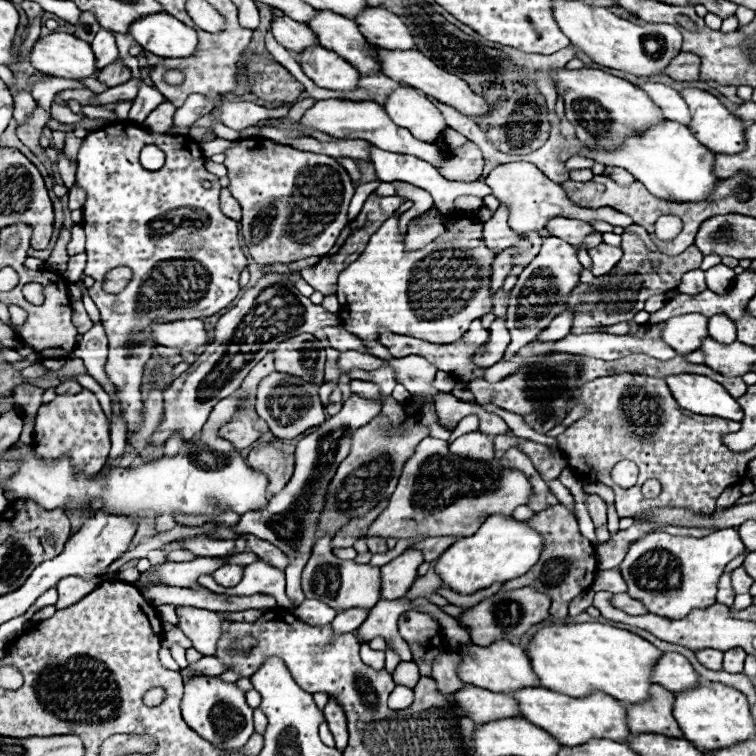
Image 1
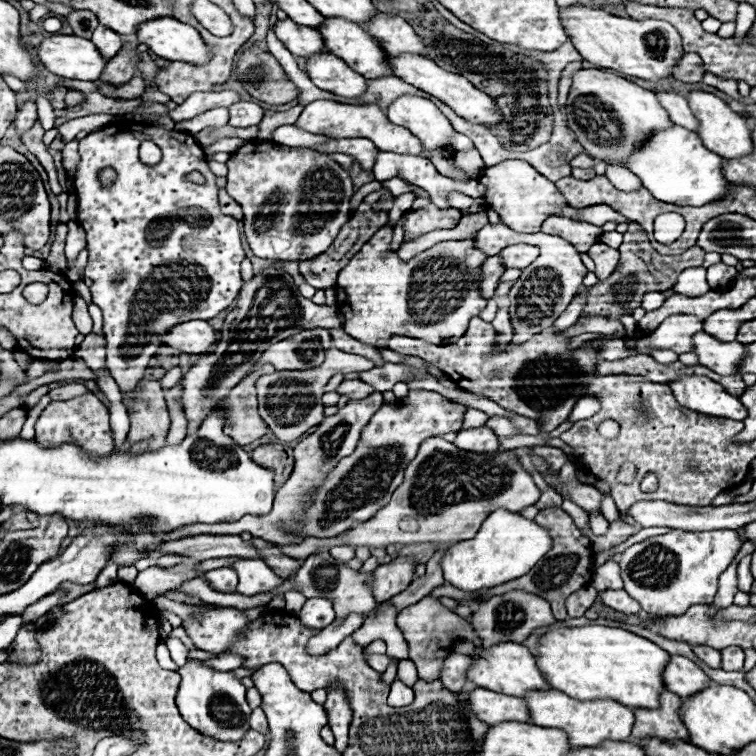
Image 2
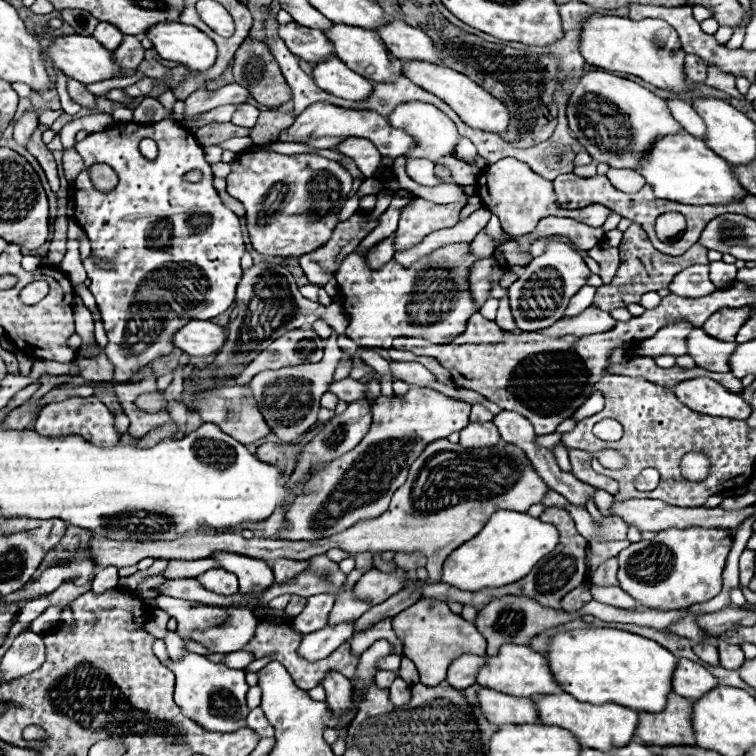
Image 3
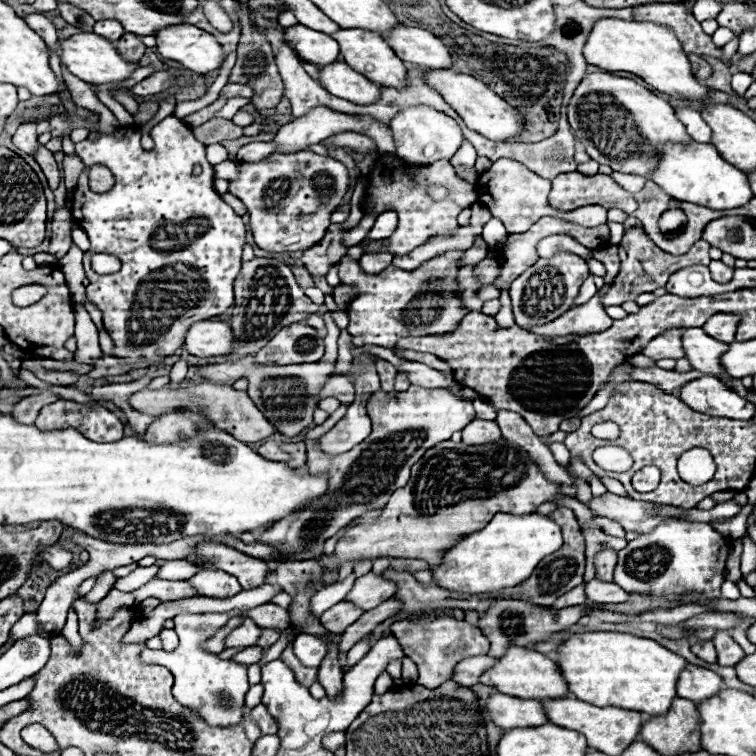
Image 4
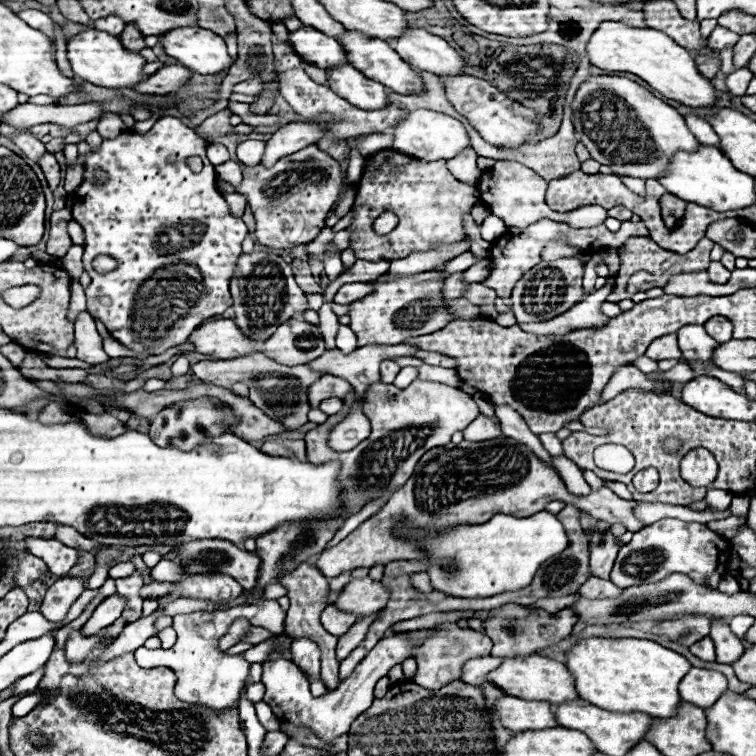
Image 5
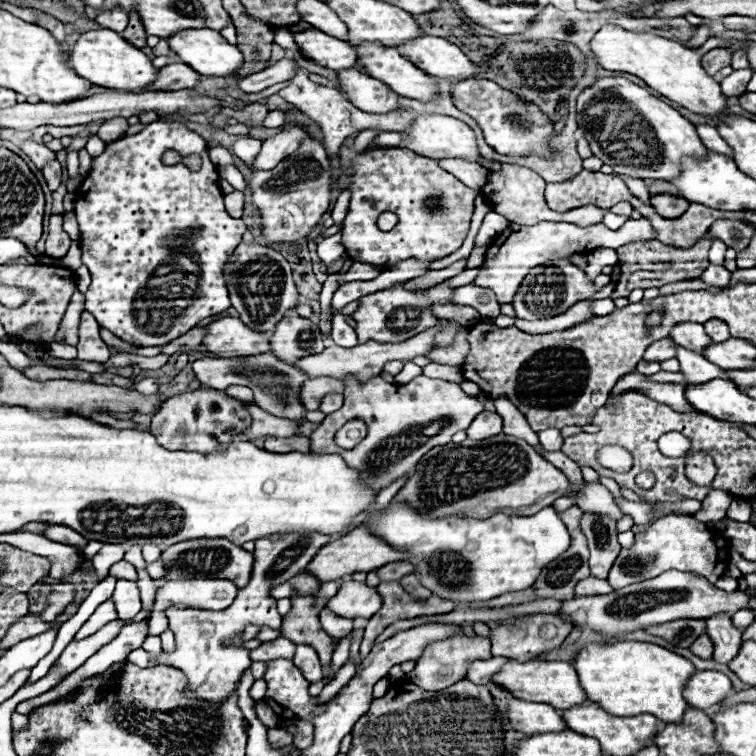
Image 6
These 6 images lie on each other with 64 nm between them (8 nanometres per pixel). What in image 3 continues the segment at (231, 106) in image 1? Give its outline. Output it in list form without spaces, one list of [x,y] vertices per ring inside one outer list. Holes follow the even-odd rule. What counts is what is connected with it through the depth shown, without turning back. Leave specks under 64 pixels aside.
[[[248,102],[238,104],[236,112],[232,114],[232,124],[242,126],[242,128],[254,128],[258,114],[260,114],[260,110],[256,110],[256,106],[252,106]]]

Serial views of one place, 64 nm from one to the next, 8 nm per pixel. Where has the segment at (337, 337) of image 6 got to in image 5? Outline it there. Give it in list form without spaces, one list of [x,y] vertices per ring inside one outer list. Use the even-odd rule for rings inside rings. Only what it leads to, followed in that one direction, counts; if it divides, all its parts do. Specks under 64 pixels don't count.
[[[340,326],[336,336],[336,346],[344,354],[350,354],[352,350],[356,350],[356,334],[350,330],[350,326]]]

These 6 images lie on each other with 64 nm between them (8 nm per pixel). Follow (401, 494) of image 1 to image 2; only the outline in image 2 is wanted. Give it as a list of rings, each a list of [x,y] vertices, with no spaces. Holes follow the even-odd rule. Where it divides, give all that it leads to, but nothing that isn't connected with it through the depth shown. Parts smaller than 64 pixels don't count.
[[[426,438],[416,454],[416,458],[408,464],[404,470],[404,482],[396,488],[392,494],[392,500],[386,508],[382,508],[374,518],[368,522],[358,524],[356,528],[348,530],[346,534],[330,538],[308,538],[306,542],[292,544],[292,546],[280,546],[282,554],[288,554],[290,558],[304,560],[310,554],[314,554],[320,548],[332,548],[332,546],[370,546],[370,548],[386,548],[388,544],[418,544],[418,542],[434,542],[440,544],[440,550],[436,552],[426,563],[424,576],[413,580],[408,588],[390,599],[390,603],[398,610],[412,606],[420,602],[424,596],[428,596],[434,588],[442,586],[442,570],[440,560],[444,552],[462,540],[474,538],[480,524],[488,514],[492,514],[498,508],[518,512],[526,506],[536,504],[540,498],[540,490],[536,488],[532,476],[518,464],[514,450],[506,450],[502,454],[474,454],[456,450],[452,442],[446,442],[444,438]]]

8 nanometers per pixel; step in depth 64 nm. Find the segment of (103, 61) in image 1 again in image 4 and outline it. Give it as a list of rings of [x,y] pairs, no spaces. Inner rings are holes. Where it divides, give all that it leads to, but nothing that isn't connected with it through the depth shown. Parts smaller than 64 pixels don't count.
[[[98,20],[94,24],[94,32],[104,36],[108,42],[118,42],[120,36],[124,34],[124,28],[116,20]]]

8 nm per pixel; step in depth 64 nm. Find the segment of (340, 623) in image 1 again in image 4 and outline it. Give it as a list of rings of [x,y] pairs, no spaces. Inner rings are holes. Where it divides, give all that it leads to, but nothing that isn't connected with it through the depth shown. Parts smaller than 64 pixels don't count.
[[[298,634],[294,640],[294,654],[304,666],[320,666],[328,654],[328,640],[316,634]]]

